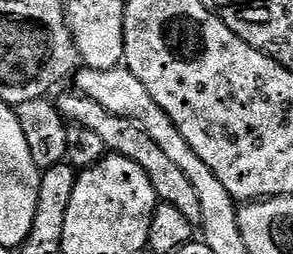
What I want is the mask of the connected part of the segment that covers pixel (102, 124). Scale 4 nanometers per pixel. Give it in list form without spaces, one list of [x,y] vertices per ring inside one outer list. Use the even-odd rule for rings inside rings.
[[[76,91],[65,93],[62,97],[58,96],[56,103],[57,109],[64,115],[70,126],[78,125],[87,127],[87,131],[95,131],[95,135],[103,139],[105,148],[110,154],[131,159],[131,163],[139,163],[139,167],[147,171],[147,179],[151,179],[151,187],[155,187],[160,204],[176,207],[188,221],[200,222],[199,195],[195,195],[195,187],[191,187],[191,179],[187,179],[187,175],[183,175],[183,171],[175,167],[174,161],[159,148],[159,143],[155,143],[155,139],[151,139],[151,135],[147,135],[147,131],[143,131],[143,127],[139,127],[137,122],[107,111],[107,107],[95,103],[95,99],[87,99]]]

